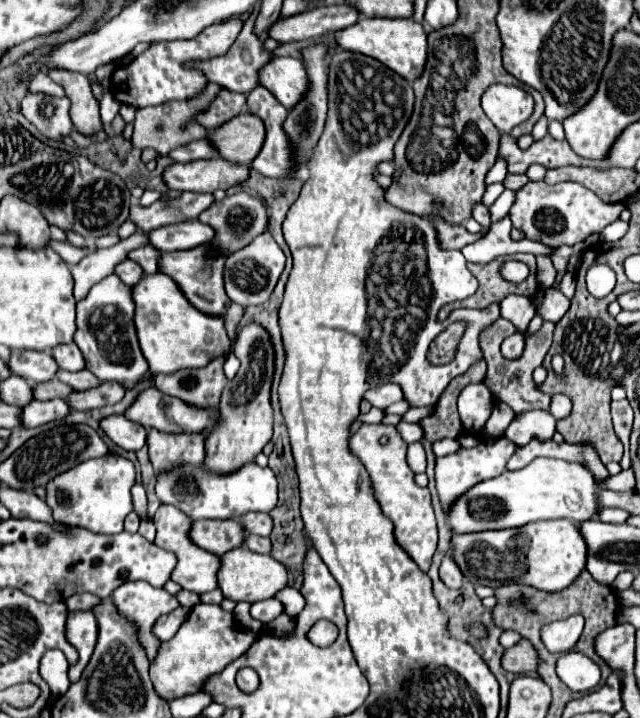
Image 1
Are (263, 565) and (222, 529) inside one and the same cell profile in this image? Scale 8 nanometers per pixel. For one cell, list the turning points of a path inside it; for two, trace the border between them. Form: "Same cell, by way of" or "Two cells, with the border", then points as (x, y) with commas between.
Two cells, with the border (220, 557), (223, 556), (223, 554), (229, 552), (229, 550), (233, 550), (233, 548), (238, 548), (243, 545)

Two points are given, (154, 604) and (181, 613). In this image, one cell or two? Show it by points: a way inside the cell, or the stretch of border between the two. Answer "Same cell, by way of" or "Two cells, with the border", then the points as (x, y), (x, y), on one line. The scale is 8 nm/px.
Two cells, with the border (160, 643), (151, 631), (154, 621), (157, 621), (158, 617), (172, 612), (180, 605)

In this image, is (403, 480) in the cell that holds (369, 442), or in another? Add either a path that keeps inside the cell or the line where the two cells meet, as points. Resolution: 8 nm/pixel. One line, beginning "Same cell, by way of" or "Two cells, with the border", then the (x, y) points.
Same cell, by way of (391, 457)

